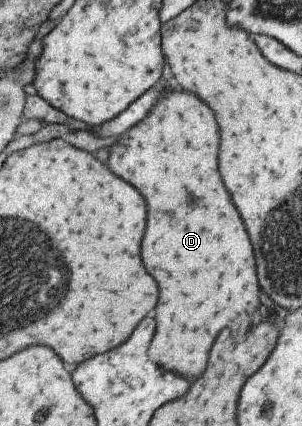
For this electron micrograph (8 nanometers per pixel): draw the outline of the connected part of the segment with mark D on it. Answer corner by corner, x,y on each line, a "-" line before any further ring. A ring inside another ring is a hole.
167,90
145,116
145,120
133,126
133,130
123,140
111,146
109,158
111,170
115,170
115,174
133,186
139,186
149,204
149,226
147,238
143,240
143,260
161,286
157,318
159,322
167,322
167,328
161,332
157,330
151,356
161,366
193,378
199,378
199,372
203,372
207,352
215,336
227,328
235,316
239,316
239,320
243,316
251,318
259,306
251,244
241,218
217,174
217,140
219,136
213,114
197,98
197,94
185,90

